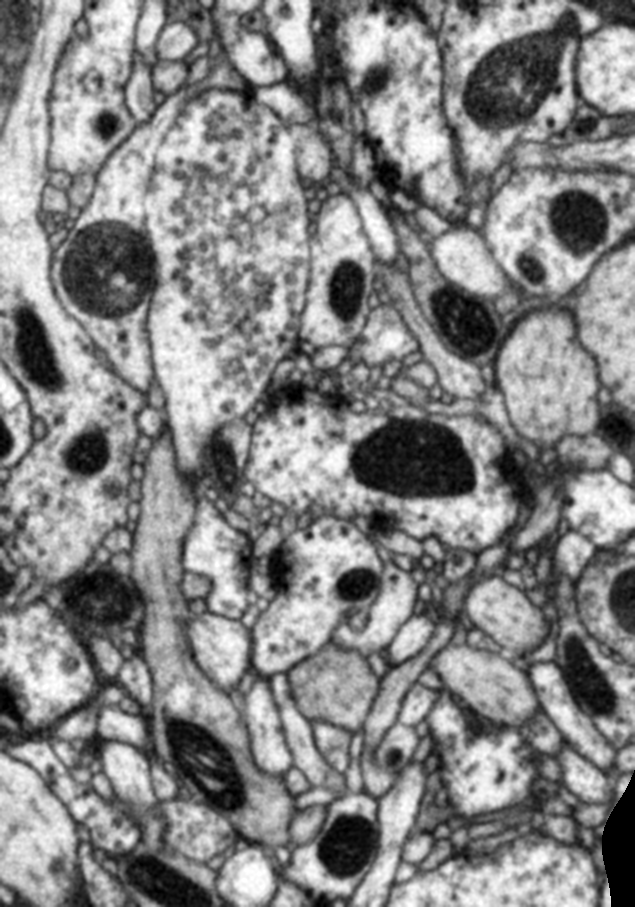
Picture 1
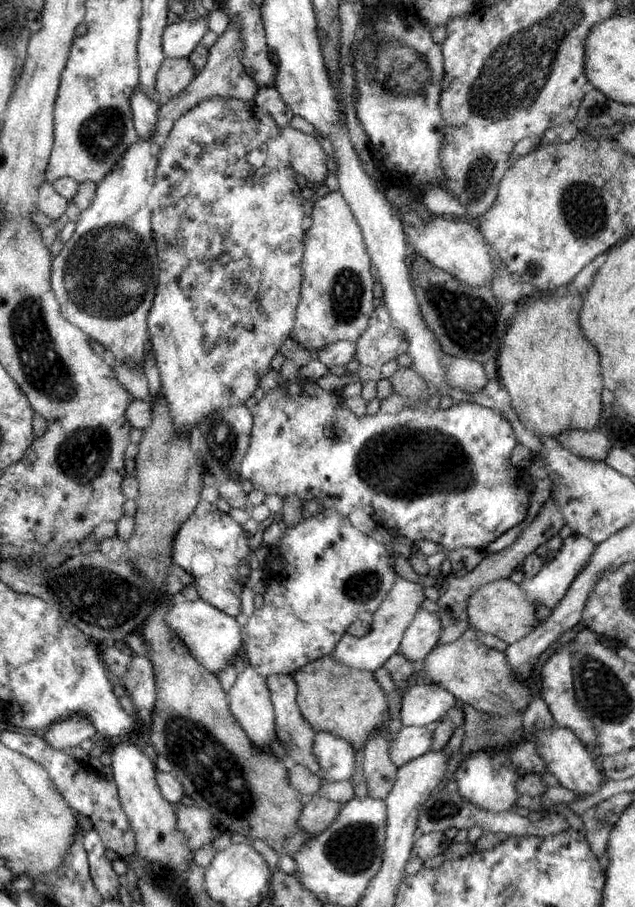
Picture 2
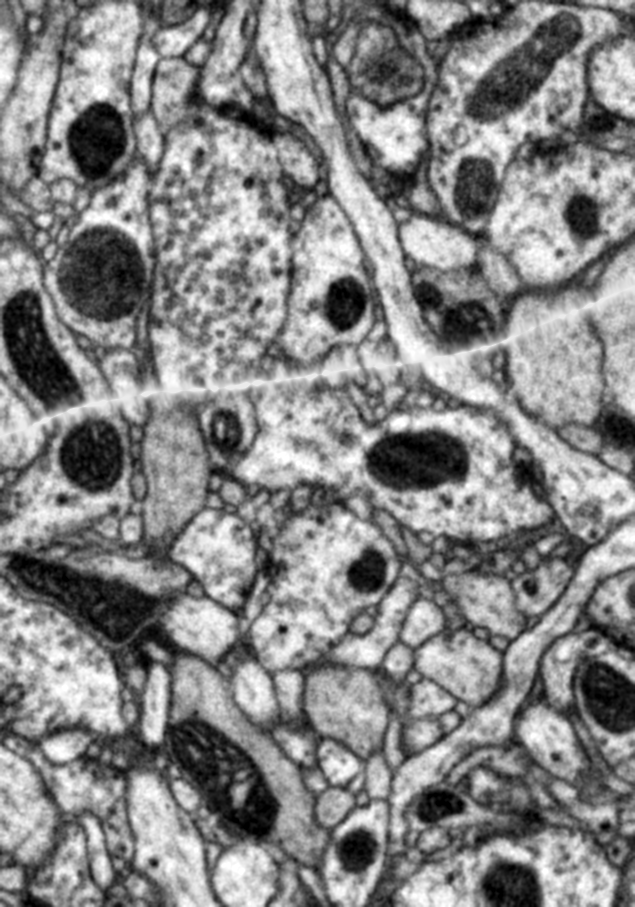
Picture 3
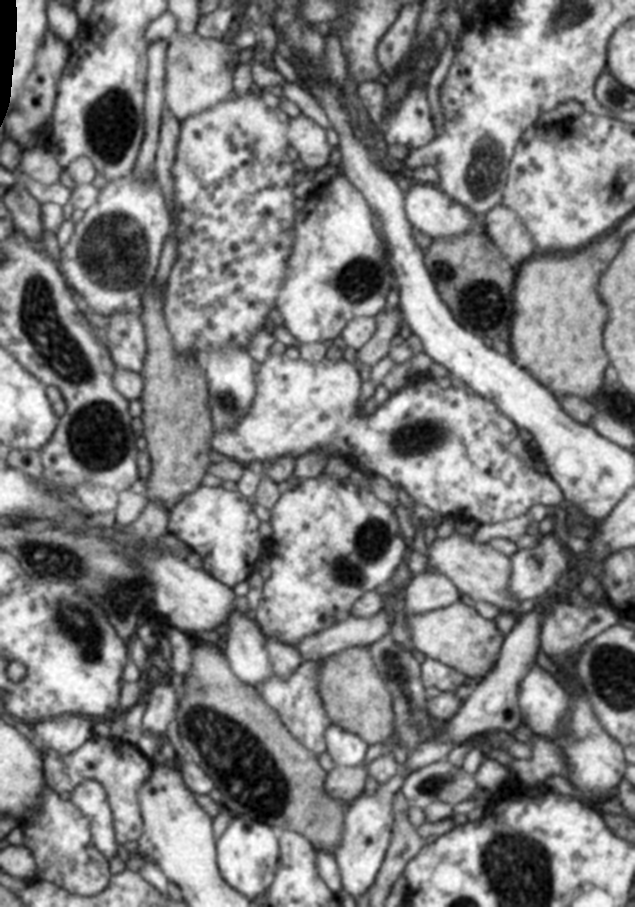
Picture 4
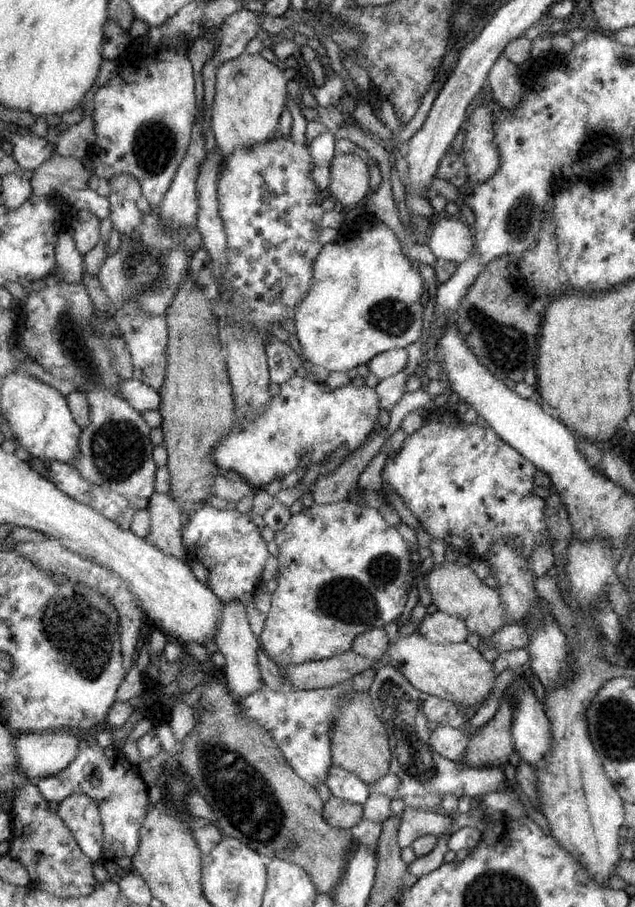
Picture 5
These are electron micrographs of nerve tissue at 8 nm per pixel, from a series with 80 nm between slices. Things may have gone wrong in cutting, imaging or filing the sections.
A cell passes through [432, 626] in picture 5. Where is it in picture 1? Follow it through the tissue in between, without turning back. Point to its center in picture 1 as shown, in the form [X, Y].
[416, 635]

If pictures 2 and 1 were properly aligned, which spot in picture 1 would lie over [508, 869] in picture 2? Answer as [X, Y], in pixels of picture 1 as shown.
[506, 870]

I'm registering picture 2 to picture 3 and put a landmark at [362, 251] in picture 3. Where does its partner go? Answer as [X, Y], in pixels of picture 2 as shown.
[366, 249]

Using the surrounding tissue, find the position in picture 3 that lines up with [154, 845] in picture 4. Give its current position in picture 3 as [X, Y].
[148, 866]

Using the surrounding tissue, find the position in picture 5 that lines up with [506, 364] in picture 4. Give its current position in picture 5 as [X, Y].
[528, 407]

